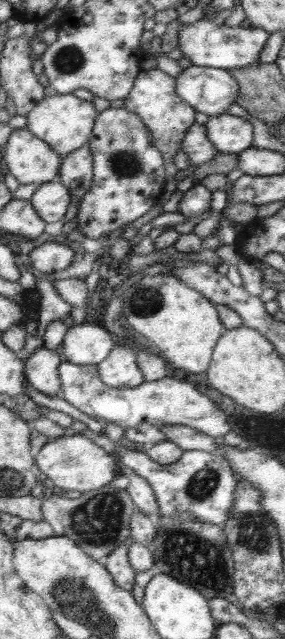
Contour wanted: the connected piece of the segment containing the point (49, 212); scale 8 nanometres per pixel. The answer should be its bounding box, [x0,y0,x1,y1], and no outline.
[30,180,71,222]

